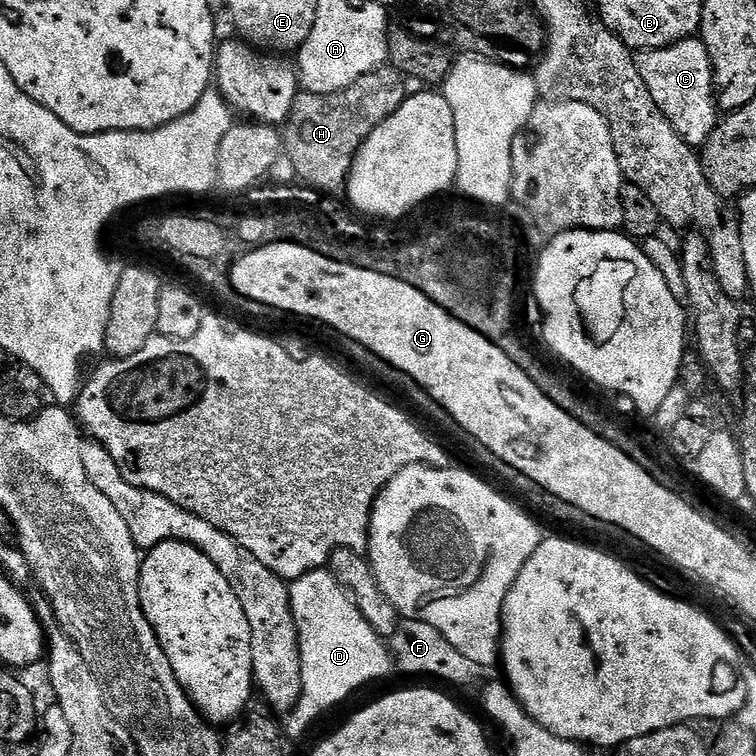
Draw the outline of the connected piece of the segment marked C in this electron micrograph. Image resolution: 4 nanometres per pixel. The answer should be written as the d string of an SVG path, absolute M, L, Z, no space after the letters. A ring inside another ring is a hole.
M689 38L665 48L644 50L639 53L638 63L642 82L646 82L646 90L650 90L650 98L654 98L660 113L690 147L699 149L710 138L718 123L712 59L704 41Z

